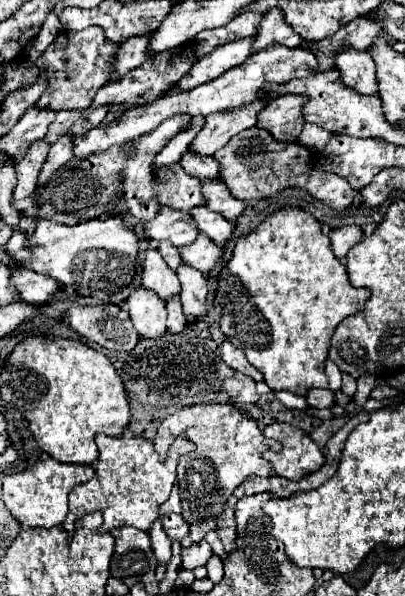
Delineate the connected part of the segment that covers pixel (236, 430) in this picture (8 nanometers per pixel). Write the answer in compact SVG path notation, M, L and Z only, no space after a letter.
M195 404L179 410L177 414L165 418L153 440L155 452L165 458L171 442L177 434L185 434L187 440L195 444L195 452L179 458L177 482L179 496L183 496L183 520L189 524L189 536L193 542L201 542L207 532L217 530L215 518L223 514L223 506L233 490L243 484L249 476L273 476L273 468L263 460L263 452L269 450L265 436L261 434L255 420L243 416L231 404Z

